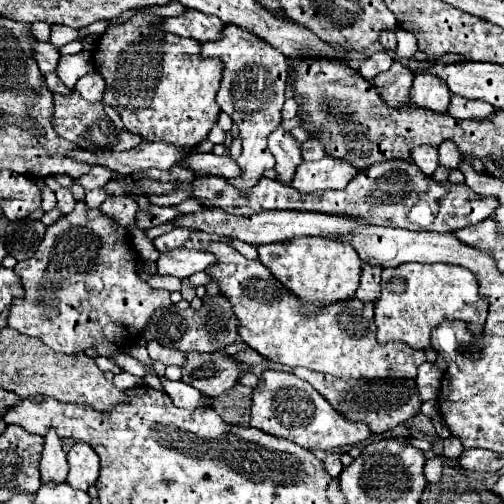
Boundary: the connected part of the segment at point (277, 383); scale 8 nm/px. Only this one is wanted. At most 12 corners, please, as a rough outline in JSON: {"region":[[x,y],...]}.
{"region":[[262,372],[250,426],[308,450],[372,436],[310,382]]}

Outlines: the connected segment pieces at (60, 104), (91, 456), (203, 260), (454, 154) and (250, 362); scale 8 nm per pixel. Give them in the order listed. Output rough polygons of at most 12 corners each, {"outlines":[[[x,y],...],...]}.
{"outlines":[[[54,94],[52,124],[86,150],[128,150],[144,140],[116,130],[100,102]],[[92,446],[68,450],[72,488],[88,490],[98,480],[100,460]],[[204,250],[162,252],[158,274],[192,276],[216,264]],[[452,140],[438,146],[440,166],[456,168],[458,146]],[[254,350],[238,352],[234,358],[244,362],[246,366],[264,364],[262,354]]]}

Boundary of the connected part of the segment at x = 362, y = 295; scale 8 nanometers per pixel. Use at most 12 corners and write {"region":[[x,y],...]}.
{"region":[[362,264],[356,298],[374,302],[380,296],[380,266]]}

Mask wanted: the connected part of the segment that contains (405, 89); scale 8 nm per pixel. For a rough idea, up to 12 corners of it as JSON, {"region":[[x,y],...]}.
{"region":[[396,60],[374,78],[388,106],[410,100],[414,72]]}

